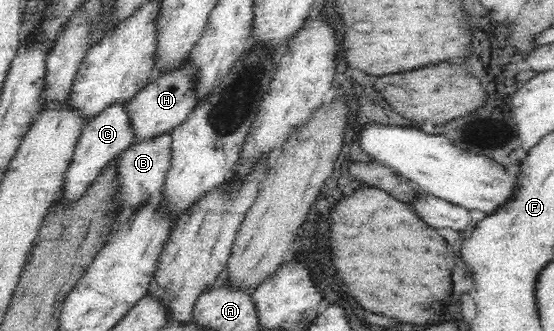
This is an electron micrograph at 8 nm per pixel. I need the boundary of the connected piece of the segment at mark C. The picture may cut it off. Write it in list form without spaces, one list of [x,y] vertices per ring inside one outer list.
[[[122,100],[110,102],[110,105],[100,113],[88,119],[76,145],[74,157],[65,173],[64,185],[60,191],[62,201],[78,199],[86,191],[87,185],[99,174],[100,169],[132,145],[135,140],[134,124],[130,120],[126,105],[127,102]]]

